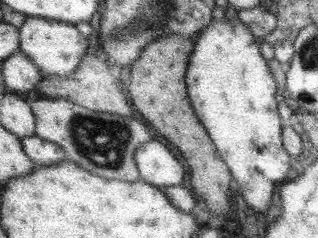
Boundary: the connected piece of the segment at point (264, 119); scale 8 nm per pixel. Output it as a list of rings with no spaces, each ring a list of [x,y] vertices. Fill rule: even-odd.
[[[214,19],[210,27],[194,38],[195,50],[187,71],[187,86],[191,102],[200,121],[230,167],[235,186],[240,187],[247,204],[256,211],[266,211],[272,203],[276,186],[292,178],[293,159],[283,144],[284,121],[278,111],[278,83],[268,61],[260,51],[258,38],[240,19]]]

